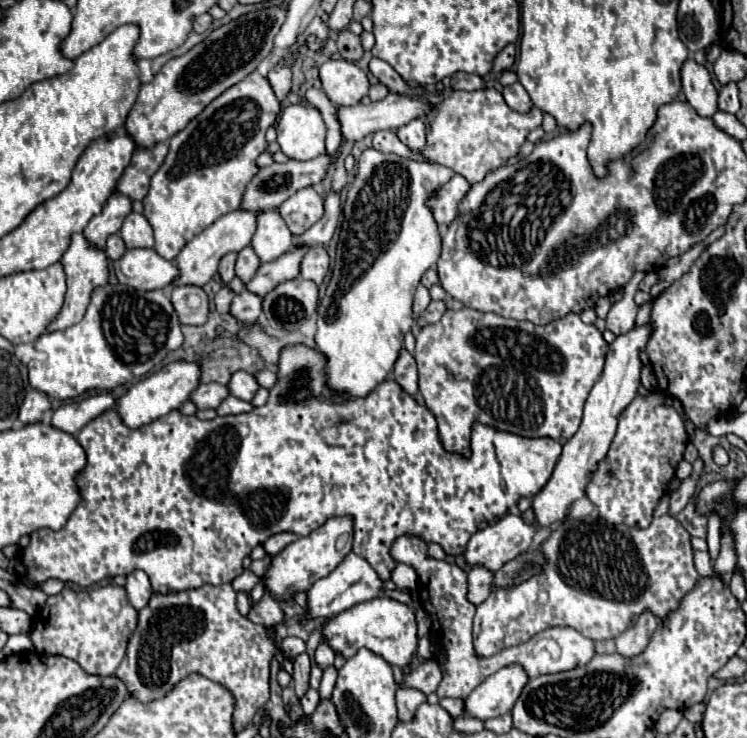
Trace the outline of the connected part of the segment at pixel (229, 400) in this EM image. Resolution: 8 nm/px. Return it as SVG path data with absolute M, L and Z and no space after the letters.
M227 396L219 406L217 406L217 414L219 416L227 416L227 414L241 414L241 412L251 412L253 406L251 402L239 400L235 396Z

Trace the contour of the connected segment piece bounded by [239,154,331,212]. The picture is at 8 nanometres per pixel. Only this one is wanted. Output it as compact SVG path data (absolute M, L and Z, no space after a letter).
M321 154L319 158L313 158L311 162L283 162L283 164L271 164L267 168L261 168L245 186L243 192L243 200L241 200L241 210L247 212L265 212L265 210L277 210L281 206L281 202L285 202L291 194L295 194L301 188L313 186L317 182L323 180L323 176L327 174L327 168L331 164L331 158L327 154Z

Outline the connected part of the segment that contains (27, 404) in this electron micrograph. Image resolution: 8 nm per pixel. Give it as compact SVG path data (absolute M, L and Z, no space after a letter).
M29 390L21 408L19 408L19 420L23 424L33 424L33 422L41 422L43 412L47 412L51 408L49 398L45 394L39 394L37 390Z

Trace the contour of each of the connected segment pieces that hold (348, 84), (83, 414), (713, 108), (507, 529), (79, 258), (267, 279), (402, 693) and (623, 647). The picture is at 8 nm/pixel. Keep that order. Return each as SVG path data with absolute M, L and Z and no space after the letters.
M325 60L319 68L319 78L323 84L323 92L337 106L353 106L359 104L363 96L369 92L367 74L349 60Z
M109 394L91 396L81 402L69 402L69 404L59 406L53 412L51 426L75 436L87 422L91 422L93 418L97 418L99 414L103 414L105 410L109 410L113 406L115 406L115 400Z
M687 58L681 68L681 88L699 116L713 116L717 112L717 90L711 82L711 74L693 58Z
M505 514L495 524L471 536L465 560L471 566L483 564L495 572L503 564L513 560L517 554L525 552L531 546L535 532L535 524L527 524L517 514Z
M73 234L71 236L71 244L65 250L63 258L61 258L63 270L65 270L65 278L67 278L67 294L65 294L65 304L61 308L61 312L57 314L57 318L47 326L45 332L55 332L55 330L65 330L73 324L77 324L89 304L91 298L91 290L95 290L95 286L105 286L109 280L109 268L107 268L107 256L101 250L95 250L93 246L87 246L87 240L83 238L83 234Z
M293 248L293 250L285 252L283 256L279 256L277 260L261 264L257 274L247 282L245 288L263 298L279 282L297 278L299 276L299 264L301 264L301 258L305 252L307 252L307 248Z
M397 686L397 710L399 710L399 720L411 718L415 714L417 706L425 702L427 696L421 690L407 688L407 686Z
M651 612L639 614L637 622L629 626L623 634L617 636L617 652L623 654L625 658L631 658L631 654L641 654L643 646L647 646L651 634L657 630L659 618L653 616Z

